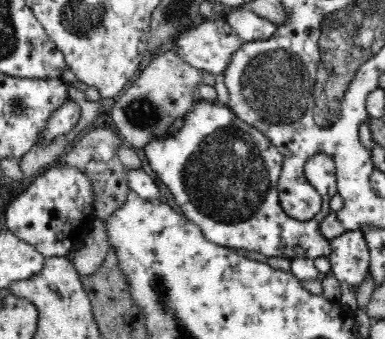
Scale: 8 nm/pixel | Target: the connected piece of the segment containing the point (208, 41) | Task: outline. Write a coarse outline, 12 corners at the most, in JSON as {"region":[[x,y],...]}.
{"region":[[205,19],[175,43],[194,67],[224,77],[248,41]]}

